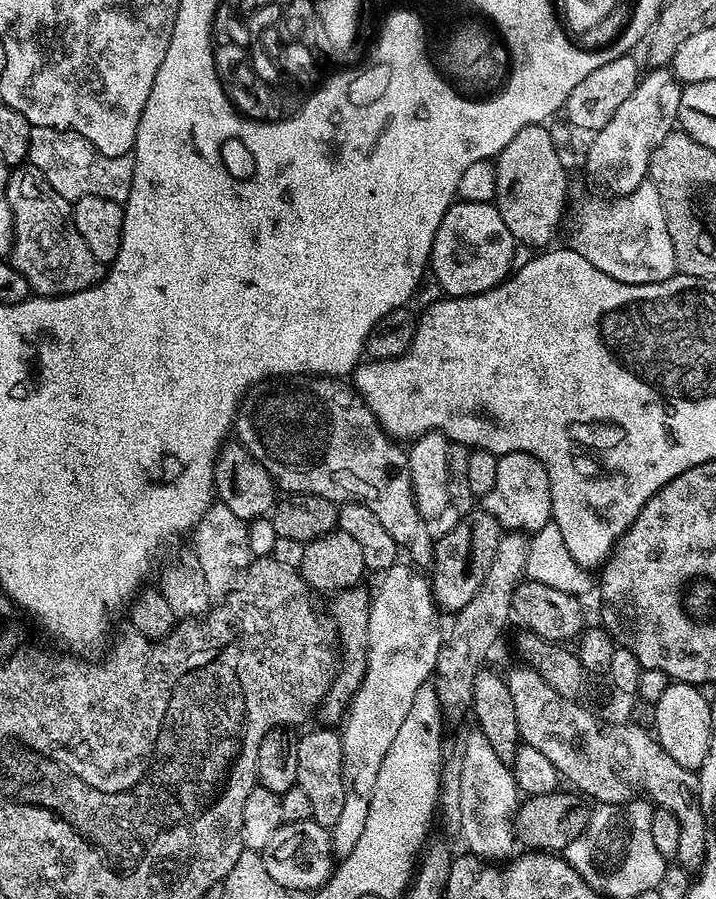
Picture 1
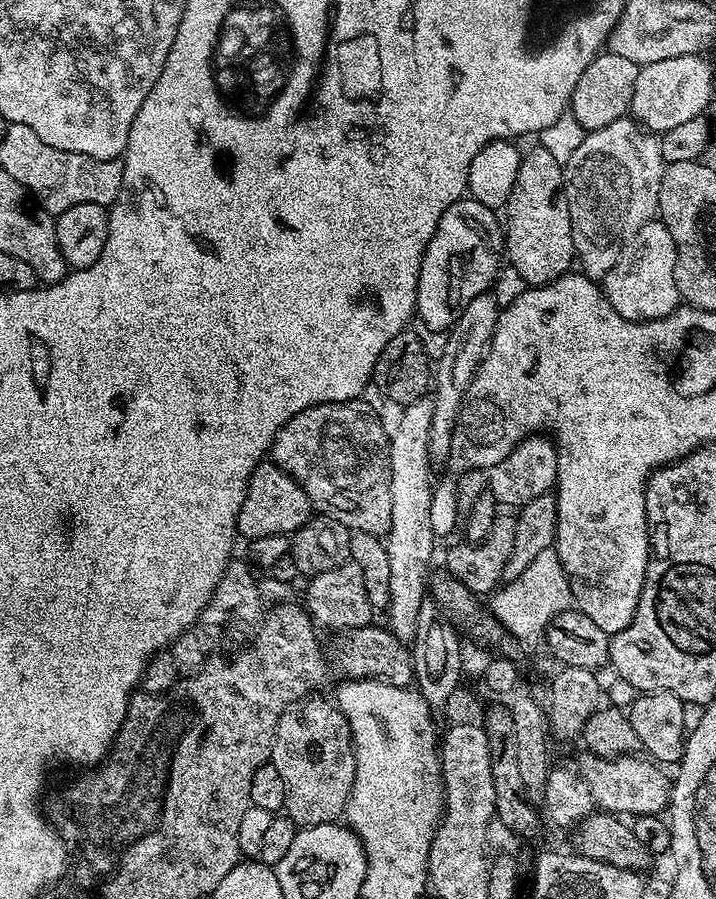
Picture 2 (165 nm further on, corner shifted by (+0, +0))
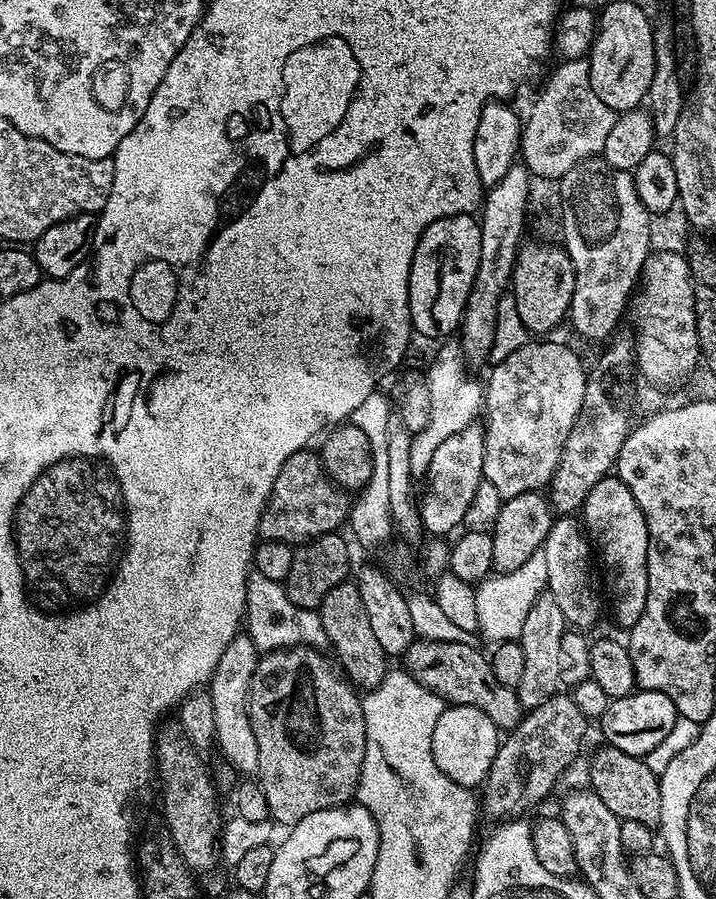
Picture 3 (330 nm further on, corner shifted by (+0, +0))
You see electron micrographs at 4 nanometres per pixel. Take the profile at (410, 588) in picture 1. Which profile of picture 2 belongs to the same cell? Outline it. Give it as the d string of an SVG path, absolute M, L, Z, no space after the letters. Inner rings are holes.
M431 399L415 400L413 404L404 405L402 418L391 429L388 445L390 446L390 530L386 537L388 557L390 558L390 602L386 609L387 627L399 640L410 642L416 636L418 610L426 598L426 577L429 575L427 560L432 556L434 537L430 522L432 512L432 471L434 465L428 447L430 446L430 422L434 418L434 406Z

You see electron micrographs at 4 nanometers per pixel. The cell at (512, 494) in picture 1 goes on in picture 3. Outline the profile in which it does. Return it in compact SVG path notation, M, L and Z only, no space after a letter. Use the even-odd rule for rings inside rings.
M529 342L514 350L510 358L502 358L502 362L492 364L490 370L492 373L488 376L488 384L486 380L482 409L484 479L498 489L504 501L518 498L518 494L547 489L558 466L558 458L562 458L566 438L570 438L570 430L574 430L578 410L582 410L582 398L586 398L586 364L584 368L579 354L564 344Z

